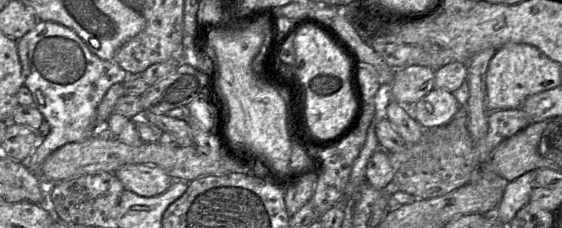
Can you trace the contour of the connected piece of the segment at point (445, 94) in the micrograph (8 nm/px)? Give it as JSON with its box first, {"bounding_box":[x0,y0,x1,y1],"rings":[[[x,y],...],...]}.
{"bounding_box":[412,88,458,128],"rings":[[[434,88],[412,106],[412,118],[424,128],[433,128],[449,122],[458,110],[451,92]]]}

